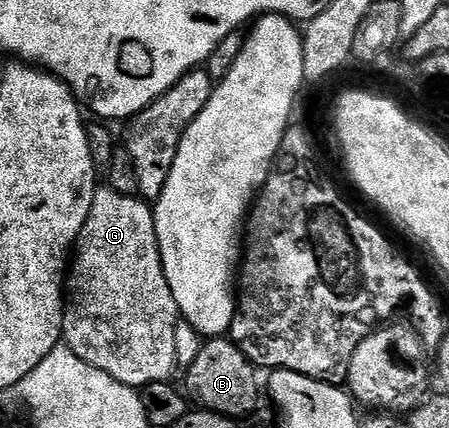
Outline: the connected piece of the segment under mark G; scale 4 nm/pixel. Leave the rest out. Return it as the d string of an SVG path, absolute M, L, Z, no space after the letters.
M109 184L94 191L92 208L78 241L74 243L68 281L64 286L66 315L62 321L64 344L80 360L108 372L120 384L141 388L157 382L169 382L176 374L176 328L180 321L172 288L164 276L160 248L156 240L154 212L149 201L133 194L116 192Z

